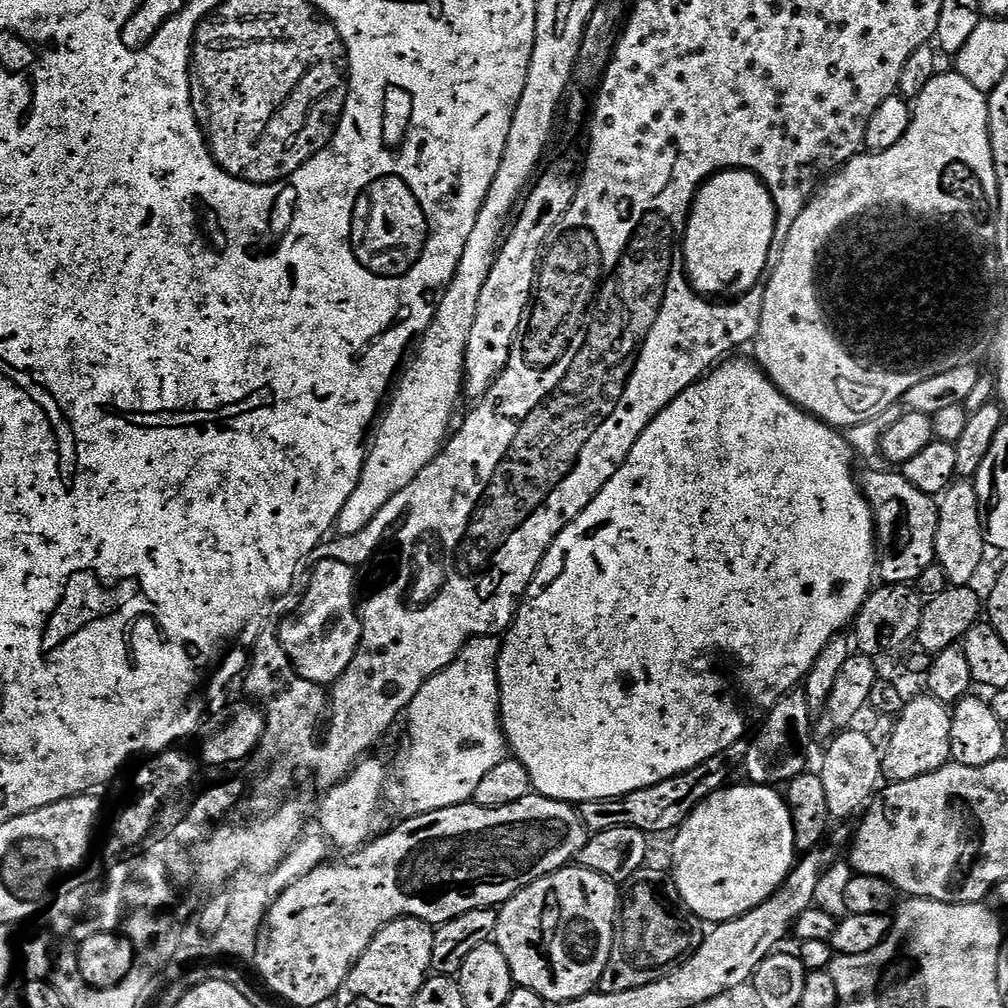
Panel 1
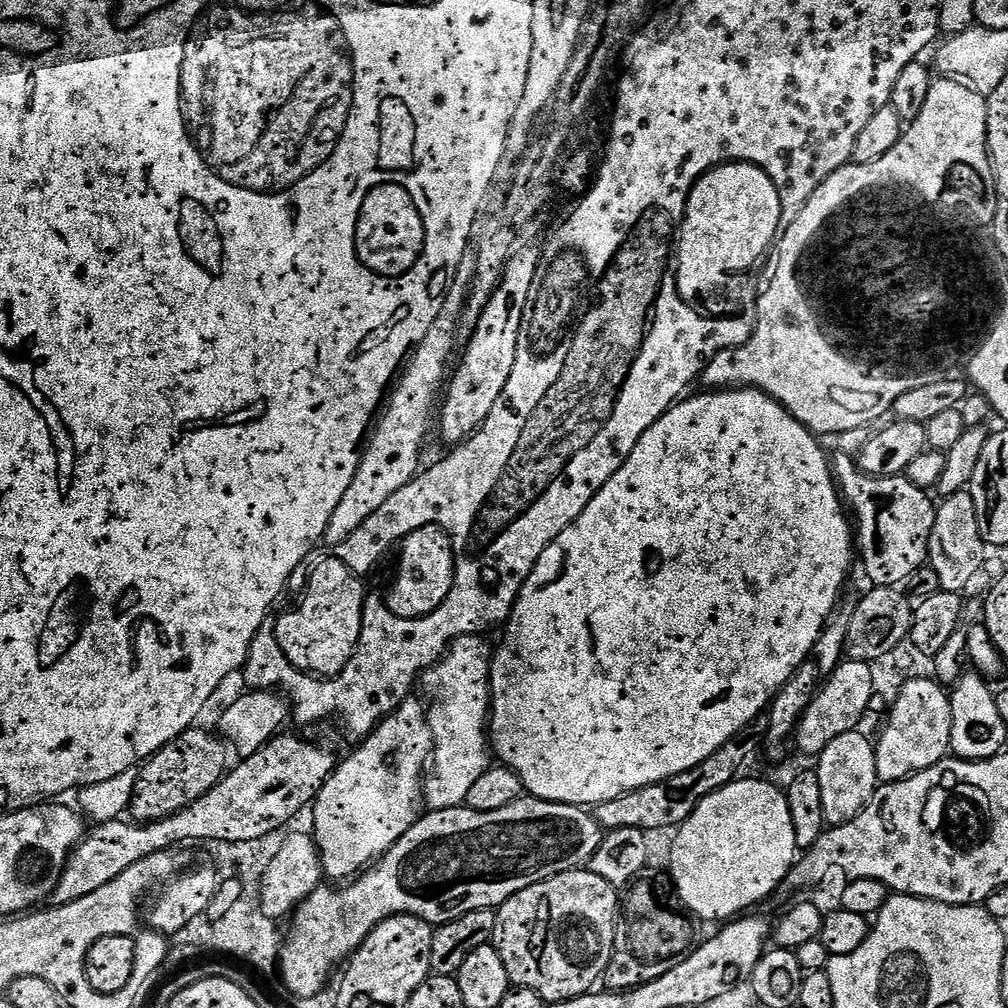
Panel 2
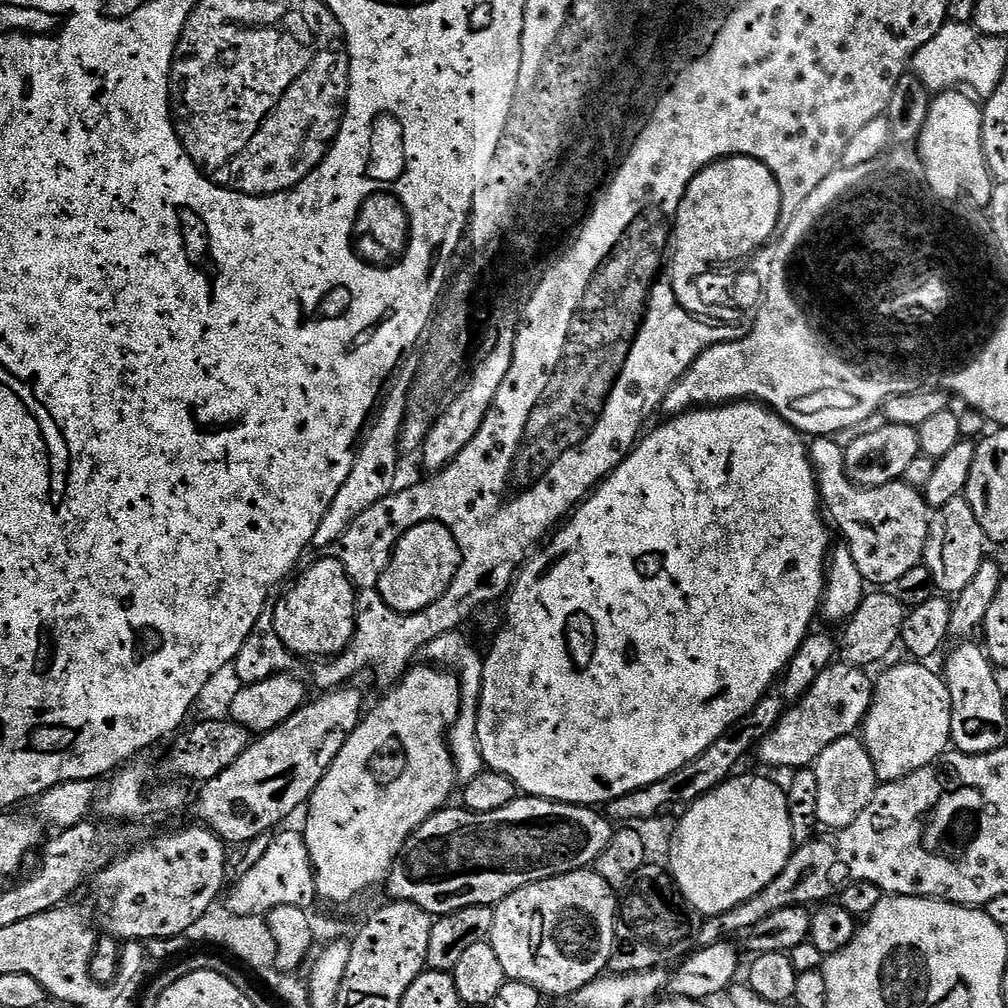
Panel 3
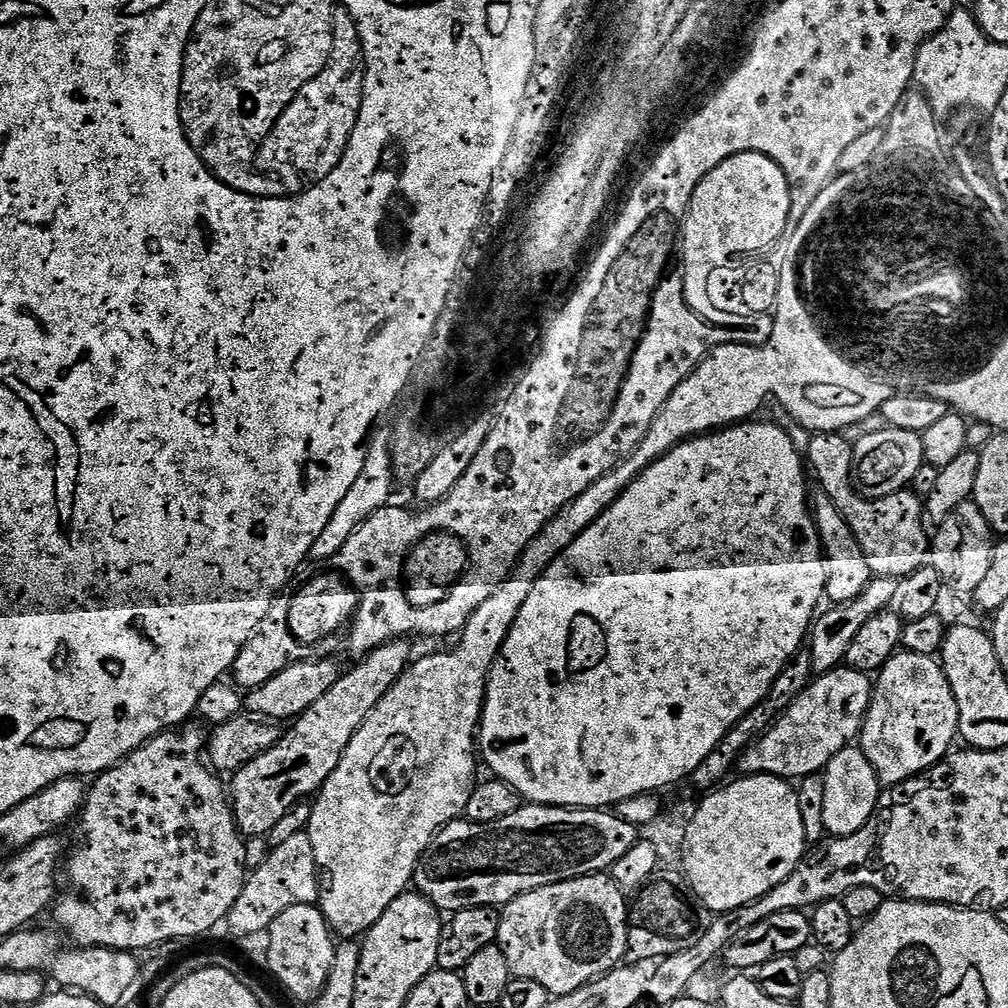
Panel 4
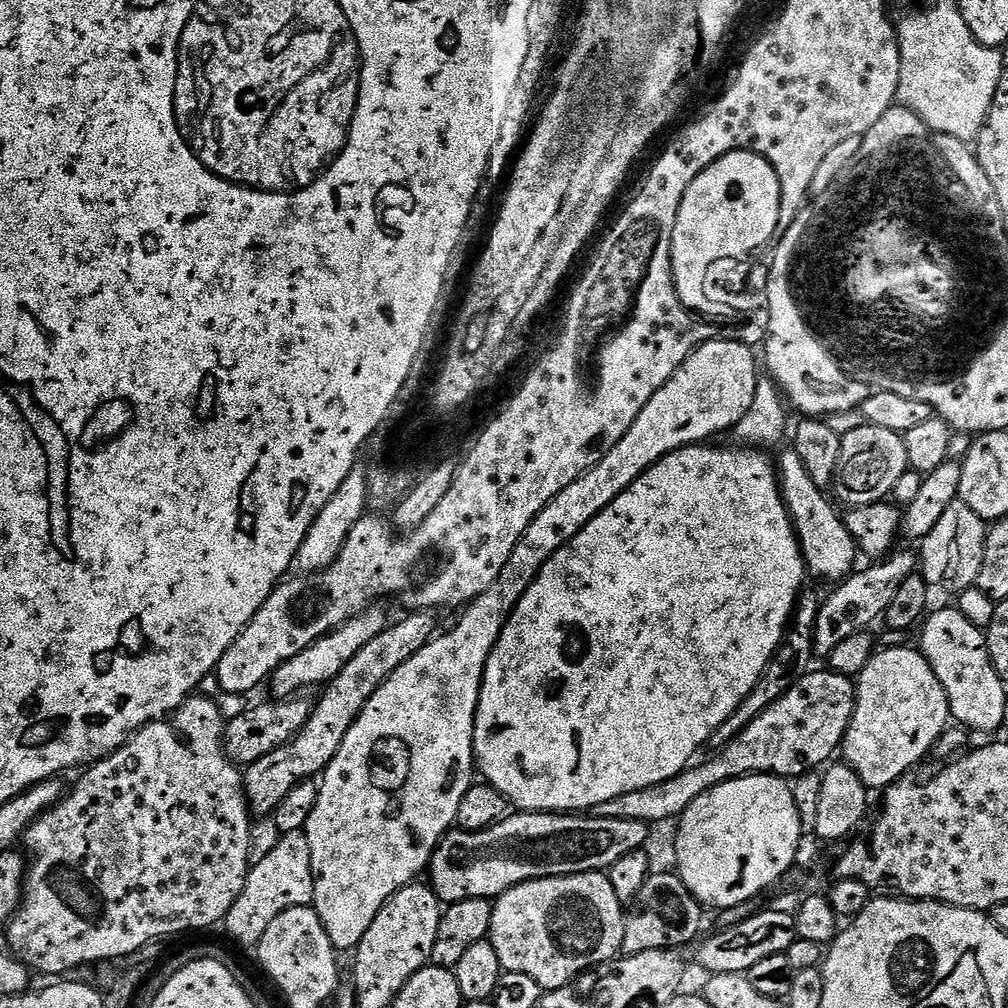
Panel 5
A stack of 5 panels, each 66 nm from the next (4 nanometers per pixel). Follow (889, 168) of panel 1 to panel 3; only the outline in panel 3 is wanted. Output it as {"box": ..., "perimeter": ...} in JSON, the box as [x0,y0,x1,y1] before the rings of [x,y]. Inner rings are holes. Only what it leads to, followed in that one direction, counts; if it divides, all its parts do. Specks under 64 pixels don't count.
{"box":[662,90,994,438],"perimeter":[[[949,90],[939,93],[931,101],[928,118],[924,130],[918,141],[919,158],[927,158],[928,164],[939,174],[941,180],[945,180],[951,188],[968,188],[978,197],[978,202],[986,202],[991,205],[994,200],[994,181],[992,172],[988,168],[988,159],[984,157],[984,114],[981,105],[971,100],[973,97],[964,90]],[[759,318],[748,340],[737,339],[731,344],[713,344],[693,361],[692,369],[672,388],[662,408],[668,414],[684,414],[697,406],[723,406],[733,402],[759,402],[780,415],[787,424],[808,438],[818,436],[835,437],[835,432],[847,433],[860,422],[864,422],[875,412],[883,409],[888,401],[885,384],[871,384],[860,380],[860,376],[848,372],[838,360],[825,352],[812,340],[812,332],[802,330],[799,326],[783,328],[774,323],[774,318]]]}

